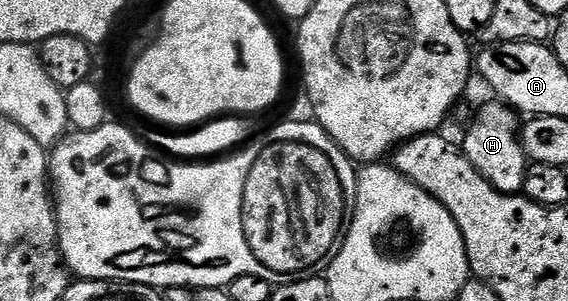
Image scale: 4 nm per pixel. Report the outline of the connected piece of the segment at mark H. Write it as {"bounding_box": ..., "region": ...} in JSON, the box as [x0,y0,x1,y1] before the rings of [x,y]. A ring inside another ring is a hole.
{"bounding_box":[463,100,527,194],"region":[[[492,100],[477,114],[473,127],[465,134],[463,152],[473,167],[501,194],[521,194],[527,159],[521,144],[518,115],[512,106],[500,100]],[[517,117],[517,118],[516,118]]]}

